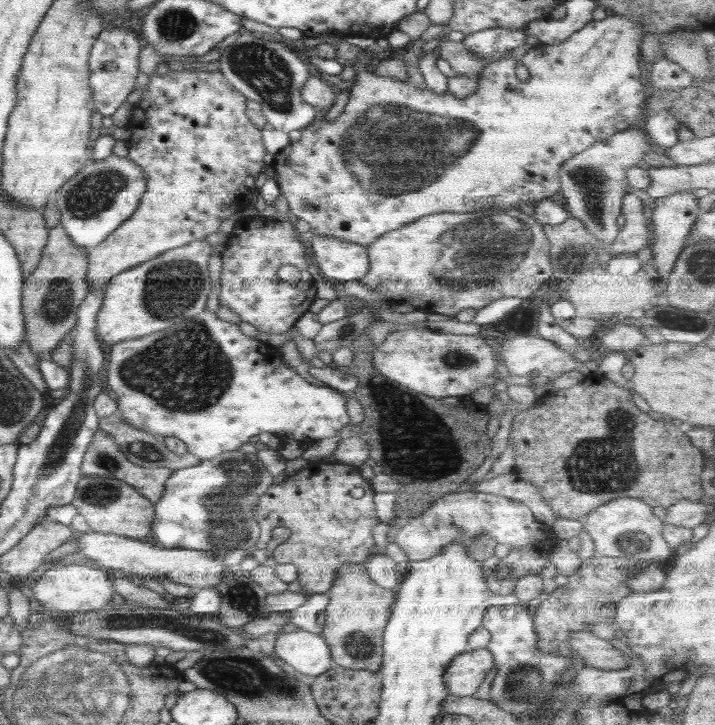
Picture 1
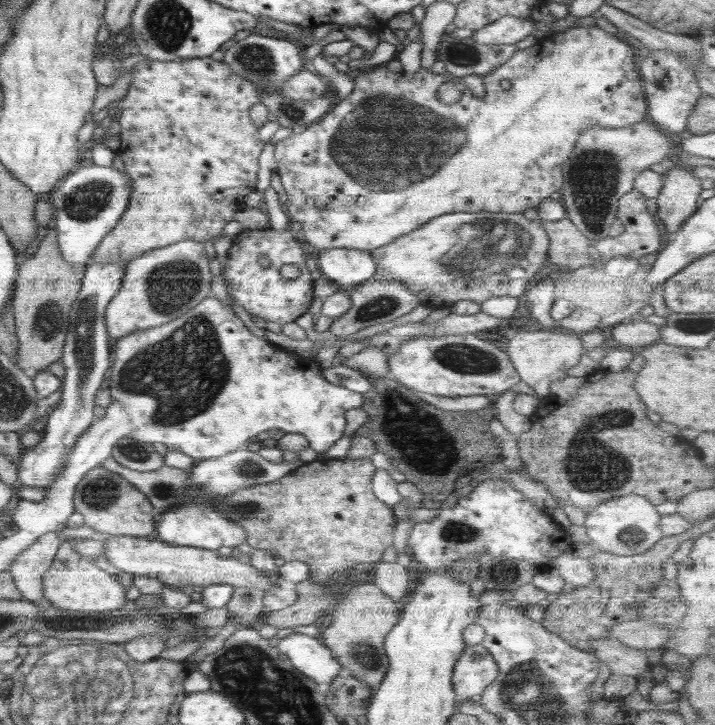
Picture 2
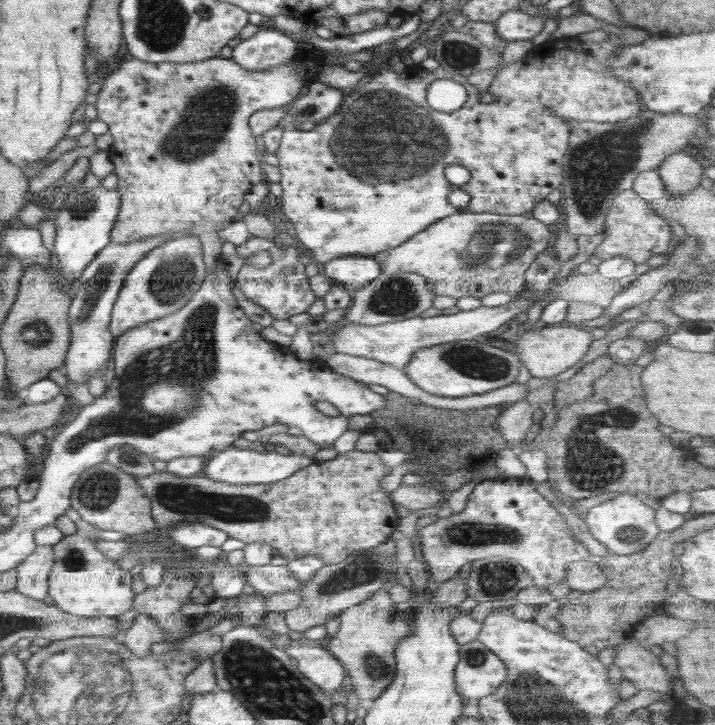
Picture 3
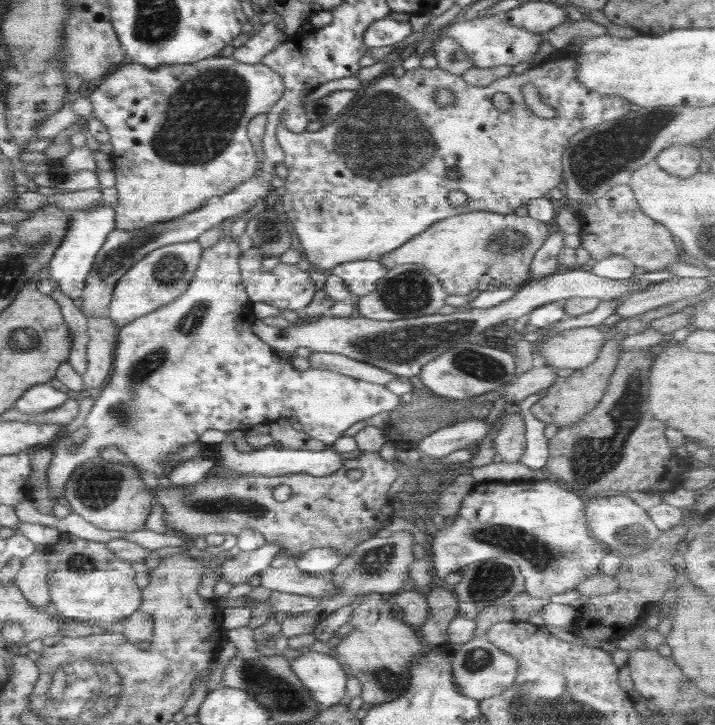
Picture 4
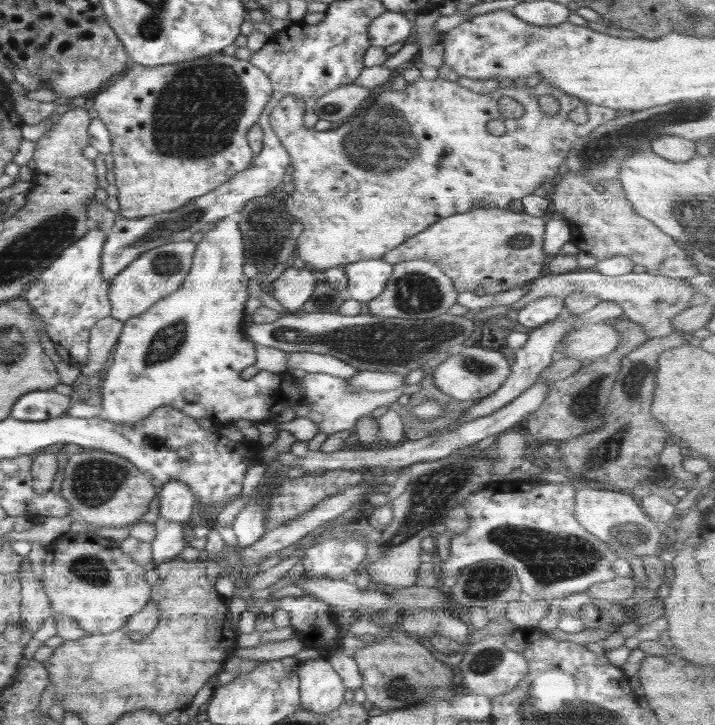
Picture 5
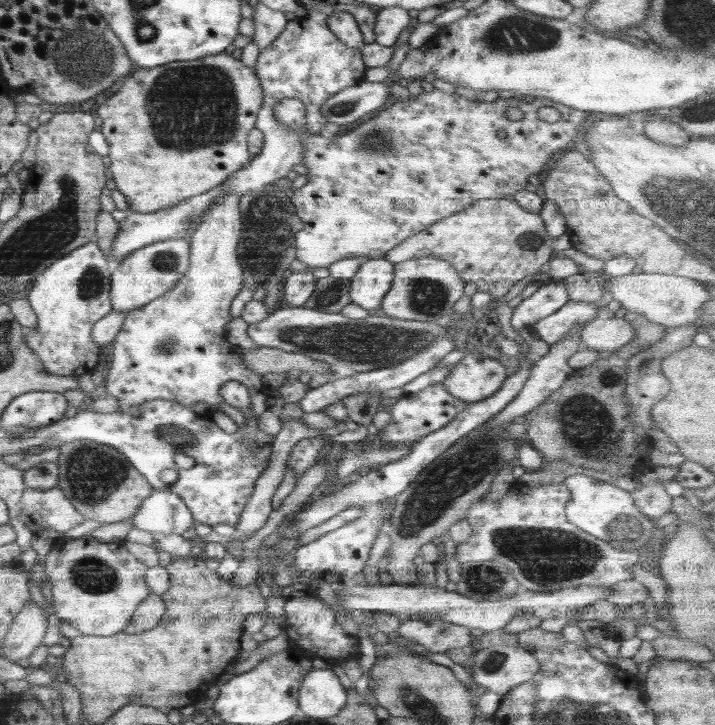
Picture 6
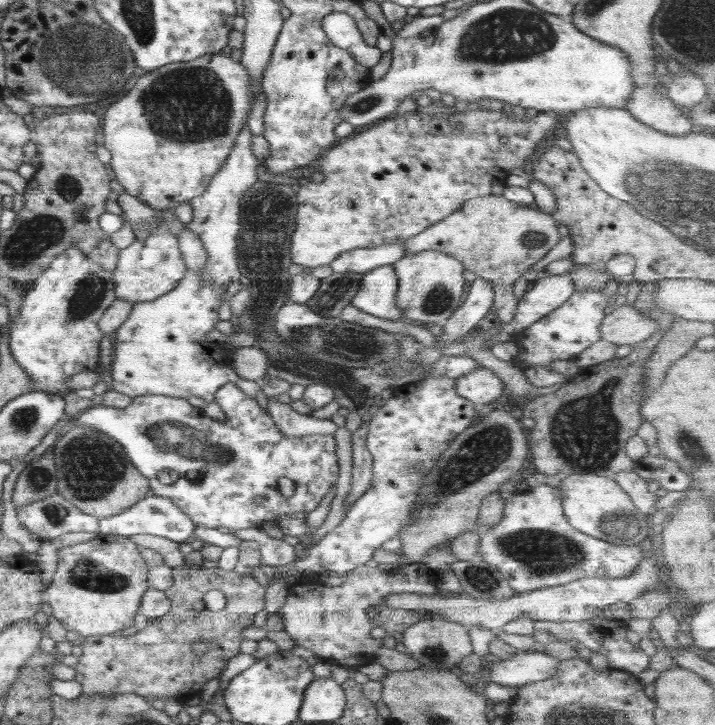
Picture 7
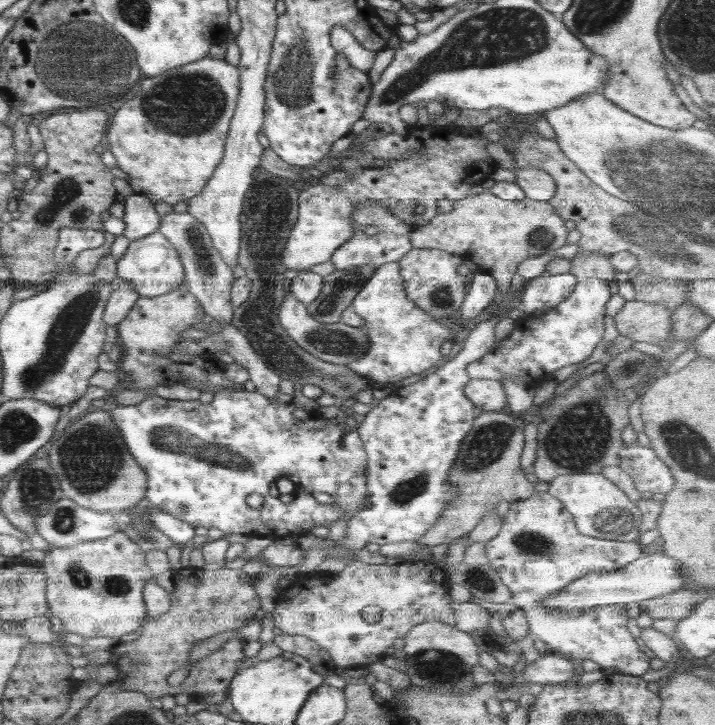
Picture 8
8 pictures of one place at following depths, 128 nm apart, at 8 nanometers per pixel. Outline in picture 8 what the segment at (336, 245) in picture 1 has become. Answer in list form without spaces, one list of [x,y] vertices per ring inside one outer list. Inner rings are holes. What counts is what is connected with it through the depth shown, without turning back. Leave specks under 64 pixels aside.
[[[390,262],[371,271],[369,280],[351,302],[354,312],[364,319],[361,329],[368,333],[369,349],[362,358],[346,366],[365,376],[374,389],[390,387],[414,374],[428,373],[442,357],[442,342],[456,340],[454,331],[418,308],[405,295],[405,289],[398,262]]]

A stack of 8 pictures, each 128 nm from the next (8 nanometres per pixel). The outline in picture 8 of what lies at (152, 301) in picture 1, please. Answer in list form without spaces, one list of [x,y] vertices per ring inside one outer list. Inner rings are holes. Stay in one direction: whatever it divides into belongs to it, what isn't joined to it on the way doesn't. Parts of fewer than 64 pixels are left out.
[[[156,231],[129,244],[125,254],[117,261],[116,277],[132,283],[141,297],[152,298],[176,290],[183,284],[185,274],[175,246],[161,232]]]

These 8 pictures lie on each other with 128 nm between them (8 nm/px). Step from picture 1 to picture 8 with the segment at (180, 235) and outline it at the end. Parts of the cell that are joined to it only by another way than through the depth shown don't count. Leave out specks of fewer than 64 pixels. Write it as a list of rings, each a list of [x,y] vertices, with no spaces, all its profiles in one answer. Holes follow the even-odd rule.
[[[208,56],[196,62],[165,70],[160,76],[156,76],[156,78],[146,78],[146,80],[140,82],[140,92],[138,92],[132,100],[128,100],[126,104],[122,104],[122,106],[116,110],[116,114],[111,117],[105,136],[106,140],[110,143],[109,152],[116,158],[116,167],[128,175],[128,183],[133,188],[134,195],[145,195],[146,198],[154,204],[157,202],[165,202],[166,204],[174,206],[178,204],[178,202],[188,201],[190,198],[200,194],[200,191],[216,171],[217,165],[222,161],[226,139],[229,134],[230,121],[237,107],[240,90],[239,78],[240,73],[237,66],[229,64],[224,59],[219,60]]]

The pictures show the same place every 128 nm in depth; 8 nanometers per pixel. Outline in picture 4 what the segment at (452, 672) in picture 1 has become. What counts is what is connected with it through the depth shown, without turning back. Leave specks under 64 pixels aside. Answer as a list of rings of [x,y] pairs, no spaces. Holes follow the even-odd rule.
[[[483,637],[473,638],[462,644],[460,650],[452,654],[452,668],[453,680],[461,694],[476,701],[502,694],[506,688],[514,684],[519,673],[518,661]]]

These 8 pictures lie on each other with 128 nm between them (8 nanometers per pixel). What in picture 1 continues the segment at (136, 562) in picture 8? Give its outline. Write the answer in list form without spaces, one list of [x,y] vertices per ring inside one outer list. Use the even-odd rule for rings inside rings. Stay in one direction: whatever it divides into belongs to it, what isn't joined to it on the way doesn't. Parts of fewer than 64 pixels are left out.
[[[74,563],[68,565],[56,564],[49,570],[46,570],[36,581],[31,595],[38,600],[51,613],[70,614],[70,613],[86,613],[95,611],[111,602],[112,595],[116,593],[112,587],[111,572],[96,569],[87,563]]]

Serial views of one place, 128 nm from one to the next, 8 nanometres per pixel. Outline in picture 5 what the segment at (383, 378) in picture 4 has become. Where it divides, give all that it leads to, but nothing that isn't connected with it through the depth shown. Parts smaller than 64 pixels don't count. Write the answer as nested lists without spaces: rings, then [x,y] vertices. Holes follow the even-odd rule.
[[[290,352],[287,356],[287,368],[301,368],[307,373],[331,374],[343,379],[352,378],[359,373],[354,366],[350,366],[332,355],[317,352]]]

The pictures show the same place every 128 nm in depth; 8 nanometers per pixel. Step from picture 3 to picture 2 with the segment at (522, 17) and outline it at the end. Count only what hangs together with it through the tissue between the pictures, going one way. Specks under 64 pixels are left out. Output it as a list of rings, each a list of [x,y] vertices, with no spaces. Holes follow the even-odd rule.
[[[504,16],[480,30],[474,31],[471,36],[482,44],[517,44],[527,36],[535,34],[535,21],[531,18],[516,18]]]

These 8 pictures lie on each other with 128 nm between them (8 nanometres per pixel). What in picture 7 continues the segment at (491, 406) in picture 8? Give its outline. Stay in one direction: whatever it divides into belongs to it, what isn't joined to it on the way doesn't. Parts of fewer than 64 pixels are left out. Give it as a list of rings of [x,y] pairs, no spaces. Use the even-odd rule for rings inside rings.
[[[481,365],[472,372],[459,376],[455,381],[456,394],[472,401],[478,407],[494,402],[505,389],[500,377]]]

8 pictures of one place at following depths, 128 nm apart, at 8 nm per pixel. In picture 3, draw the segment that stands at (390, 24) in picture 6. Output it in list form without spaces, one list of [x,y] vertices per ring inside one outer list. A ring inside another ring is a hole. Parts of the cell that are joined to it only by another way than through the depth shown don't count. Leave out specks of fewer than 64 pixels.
[[[417,13],[406,15],[403,23],[396,29],[387,24],[368,32],[348,35],[347,37],[335,37],[334,39],[322,39],[315,32],[315,22],[304,23],[305,41],[310,43],[314,50],[320,49],[323,52],[339,52],[339,54],[352,54],[360,50],[372,49],[375,46],[388,43],[393,38],[398,40],[402,36],[412,34],[417,30],[421,20]]]

